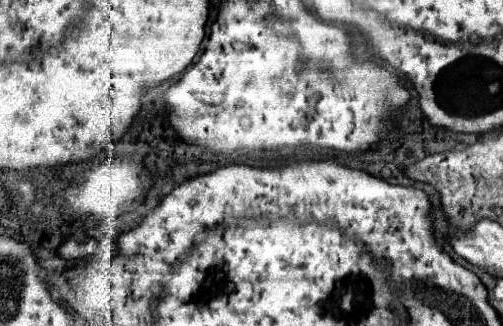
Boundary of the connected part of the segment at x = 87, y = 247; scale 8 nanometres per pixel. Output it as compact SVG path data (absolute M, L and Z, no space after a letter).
M68 238L58 248L58 254L62 258L86 258L86 256L92 256L96 252L96 246L98 246L98 242L94 238L88 238L86 242L76 240L76 238Z

